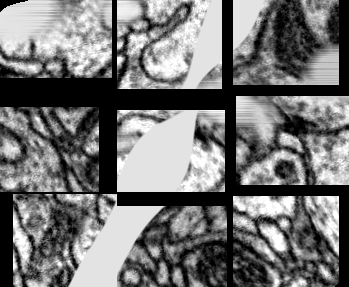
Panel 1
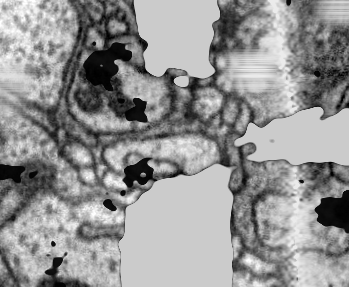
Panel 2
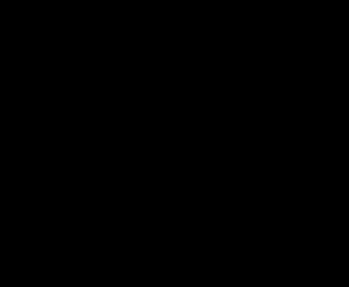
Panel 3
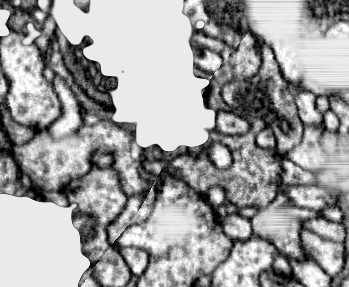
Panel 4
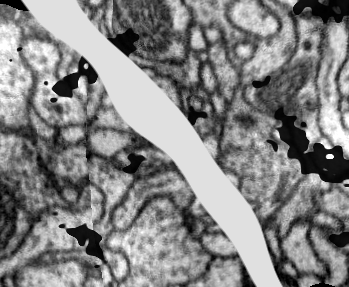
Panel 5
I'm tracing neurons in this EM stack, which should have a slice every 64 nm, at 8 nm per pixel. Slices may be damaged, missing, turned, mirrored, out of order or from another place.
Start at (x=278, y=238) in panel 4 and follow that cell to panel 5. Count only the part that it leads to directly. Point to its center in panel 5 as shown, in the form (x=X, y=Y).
(x=296, y=246)

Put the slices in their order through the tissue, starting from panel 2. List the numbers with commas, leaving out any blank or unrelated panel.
2, 1, 5, 4

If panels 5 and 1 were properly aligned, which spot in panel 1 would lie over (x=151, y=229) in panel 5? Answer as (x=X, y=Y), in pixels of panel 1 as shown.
(x=94, y=59)

